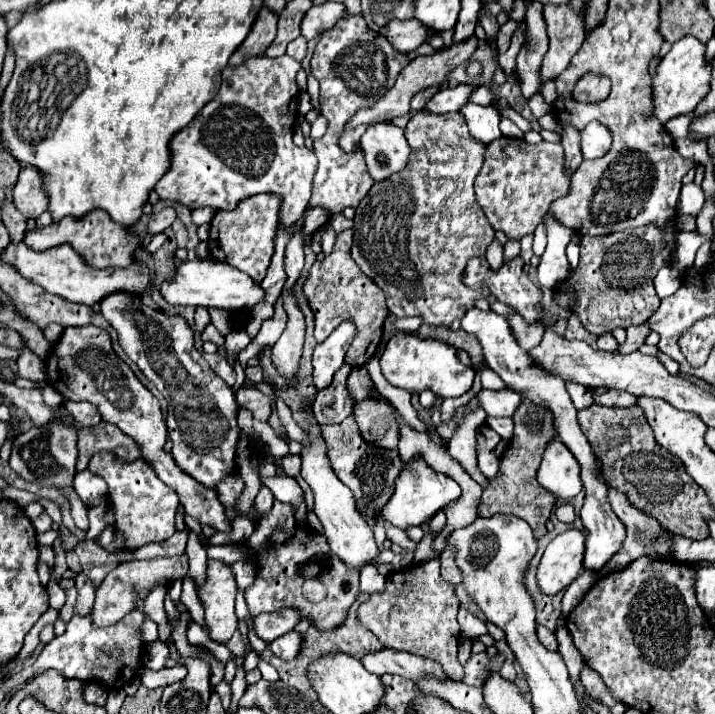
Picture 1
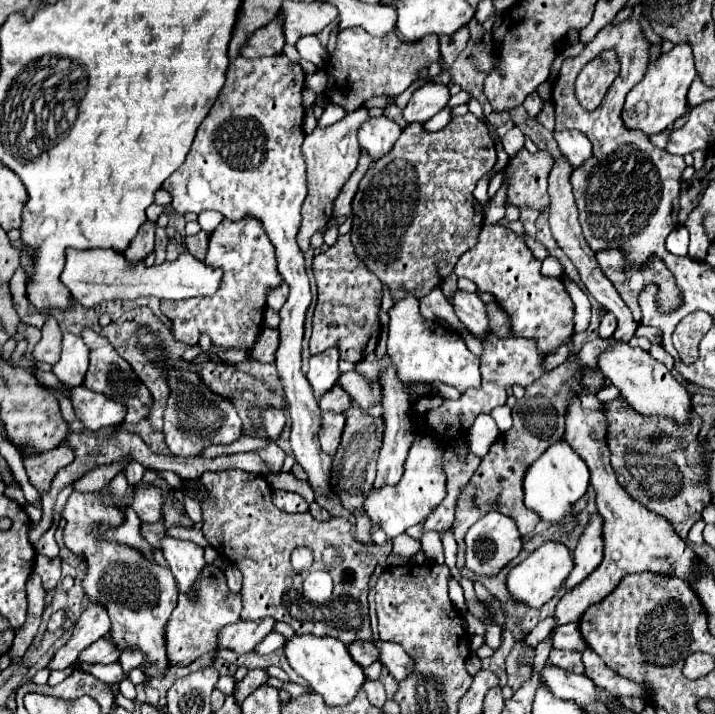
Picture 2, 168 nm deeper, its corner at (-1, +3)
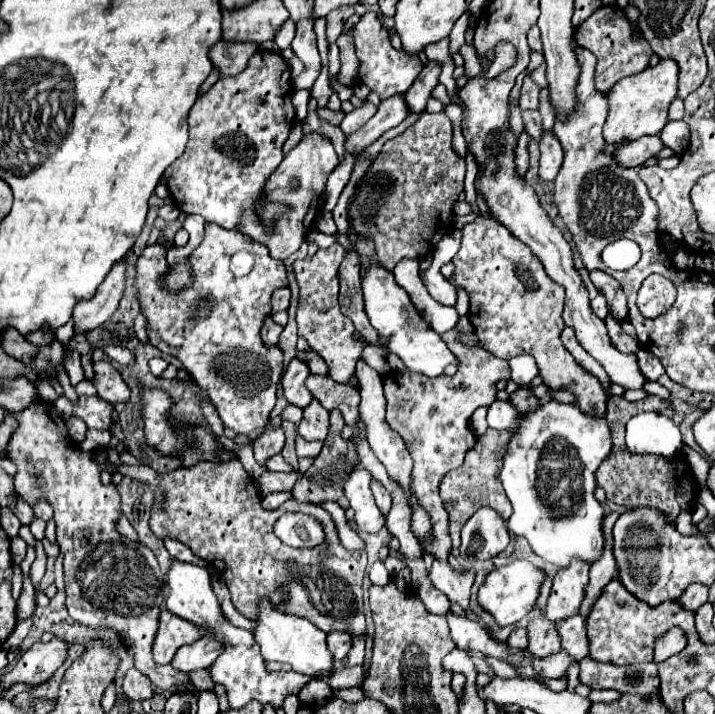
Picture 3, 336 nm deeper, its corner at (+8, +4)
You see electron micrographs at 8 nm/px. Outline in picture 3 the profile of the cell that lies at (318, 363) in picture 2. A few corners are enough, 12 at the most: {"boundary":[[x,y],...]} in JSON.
{"boundary":[[293,359],[281,379],[287,403],[307,407],[307,365]]}

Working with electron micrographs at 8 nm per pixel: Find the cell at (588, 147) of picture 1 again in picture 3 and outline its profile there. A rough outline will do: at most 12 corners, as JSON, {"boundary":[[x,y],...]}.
{"boundary":[[553,133],[541,143],[539,177],[553,181],[563,163],[563,149]]}

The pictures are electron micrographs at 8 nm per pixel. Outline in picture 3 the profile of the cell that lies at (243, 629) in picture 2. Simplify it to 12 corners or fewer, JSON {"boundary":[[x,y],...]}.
{"boundary":[[207,639],[183,645],[171,665],[177,671],[207,669],[219,647]]}

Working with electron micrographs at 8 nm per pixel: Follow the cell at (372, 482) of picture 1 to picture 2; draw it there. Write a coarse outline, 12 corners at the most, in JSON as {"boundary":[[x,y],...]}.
{"boundary":[[322,412],[320,444],[336,454],[344,432],[344,414]]}

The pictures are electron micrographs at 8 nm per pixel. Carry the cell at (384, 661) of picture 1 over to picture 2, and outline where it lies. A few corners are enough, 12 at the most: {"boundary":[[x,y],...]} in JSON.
{"boundary":[[352,642],[350,656],[360,666],[380,660],[380,652],[372,642]]}

